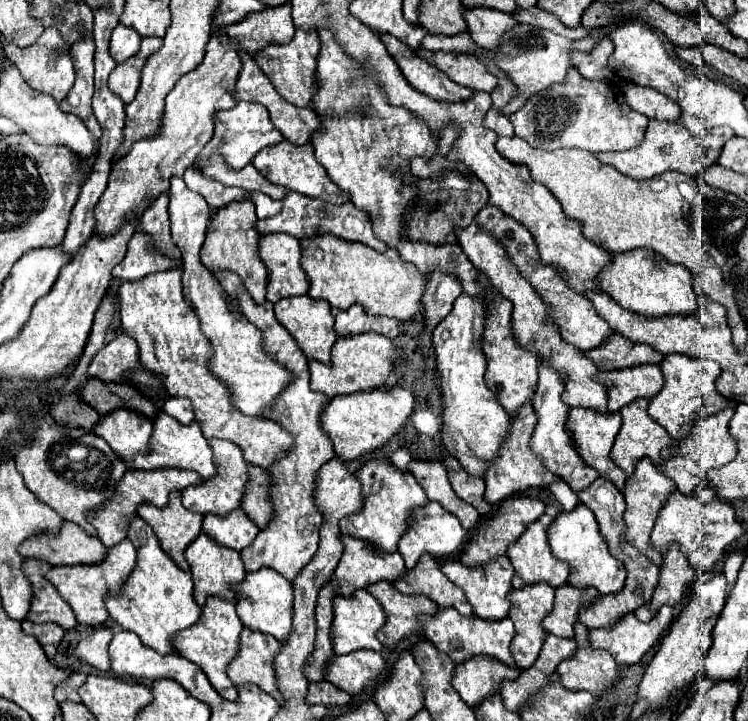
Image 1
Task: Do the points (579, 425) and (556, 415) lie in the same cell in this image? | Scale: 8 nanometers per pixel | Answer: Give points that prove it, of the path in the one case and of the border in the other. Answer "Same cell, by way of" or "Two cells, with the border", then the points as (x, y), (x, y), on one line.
Two cells, with the border (569, 408), (565, 428), (569, 432), (572, 445), (576, 453), (590, 467), (598, 471), (599, 476)

